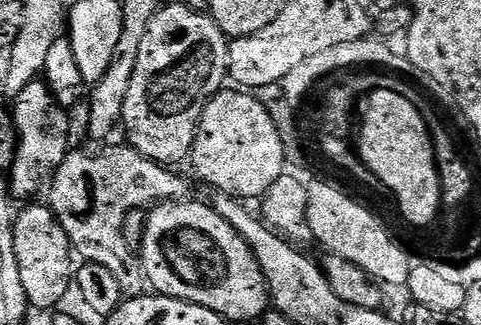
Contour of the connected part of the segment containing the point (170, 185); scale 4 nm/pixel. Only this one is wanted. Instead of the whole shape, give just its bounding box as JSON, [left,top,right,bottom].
[49,145,187,296]

